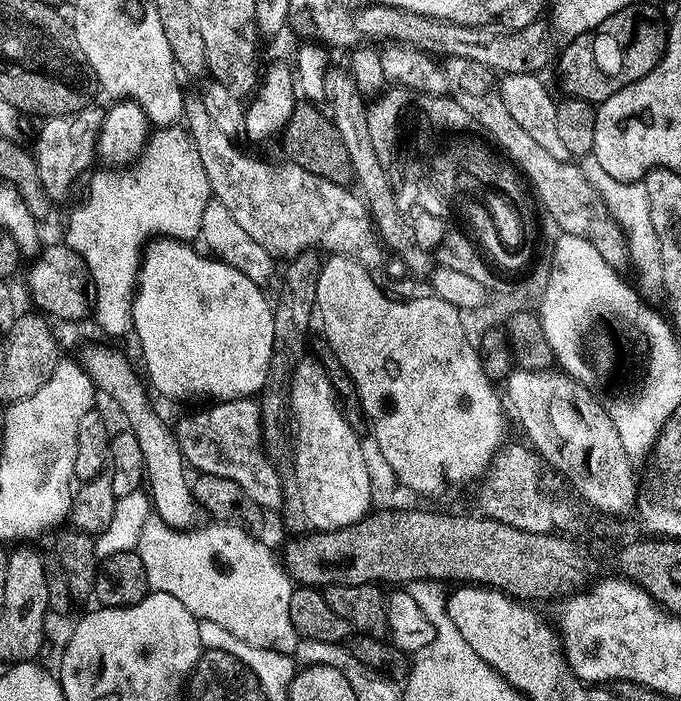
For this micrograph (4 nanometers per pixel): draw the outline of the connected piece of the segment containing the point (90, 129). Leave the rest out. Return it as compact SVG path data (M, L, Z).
M89 106L69 116L49 116L43 121L40 133L36 136L36 169L40 185L49 201L56 202L68 192L68 187L98 160L97 144L103 130L105 109Z

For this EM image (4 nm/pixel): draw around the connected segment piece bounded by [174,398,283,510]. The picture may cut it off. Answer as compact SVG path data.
M255 399L222 400L204 406L193 416L181 415L175 421L176 441L185 461L205 476L230 478L255 504L265 510L276 510L283 502L278 474L264 451L263 430L260 428L260 408Z

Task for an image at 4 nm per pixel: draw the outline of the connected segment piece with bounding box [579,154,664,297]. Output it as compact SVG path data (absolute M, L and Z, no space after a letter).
M587 155L579 161L580 169L586 174L590 186L598 190L598 194L606 202L608 213L611 214L624 231L624 238L628 243L628 255L630 264L636 267L636 280L639 291L648 296L660 296L664 290L664 275L662 274L662 262L660 261L660 243L658 234L654 234L654 221L650 219L650 198L646 194L646 186L643 182L630 182L619 180L598 163L594 155Z

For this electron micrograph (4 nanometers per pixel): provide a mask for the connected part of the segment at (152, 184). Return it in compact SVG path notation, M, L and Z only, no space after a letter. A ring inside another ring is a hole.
M160 126L148 136L143 151L127 166L112 166L109 172L100 172L88 184L88 197L81 208L72 212L68 220L68 233L63 243L81 256L88 267L91 287L94 289L94 316L100 328L108 336L124 336L128 332L122 351L129 361L138 364L145 356L142 342L130 329L133 327L133 301L137 295L138 277L142 253L153 238L167 238L192 242L200 235L202 214L213 199L212 187L206 178L202 158L198 158L198 146L184 126Z

